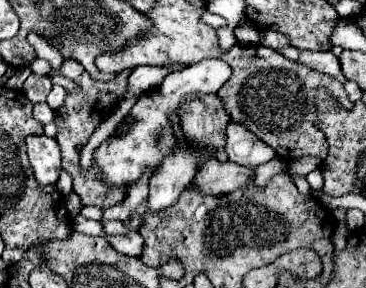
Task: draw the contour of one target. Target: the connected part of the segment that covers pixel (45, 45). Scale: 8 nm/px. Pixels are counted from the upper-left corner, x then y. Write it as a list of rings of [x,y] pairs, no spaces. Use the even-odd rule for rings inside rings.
[[[34,31],[28,34],[27,39],[34,47],[37,57],[40,55],[41,58],[47,60],[50,63],[52,70],[60,68],[64,59],[53,45]]]

